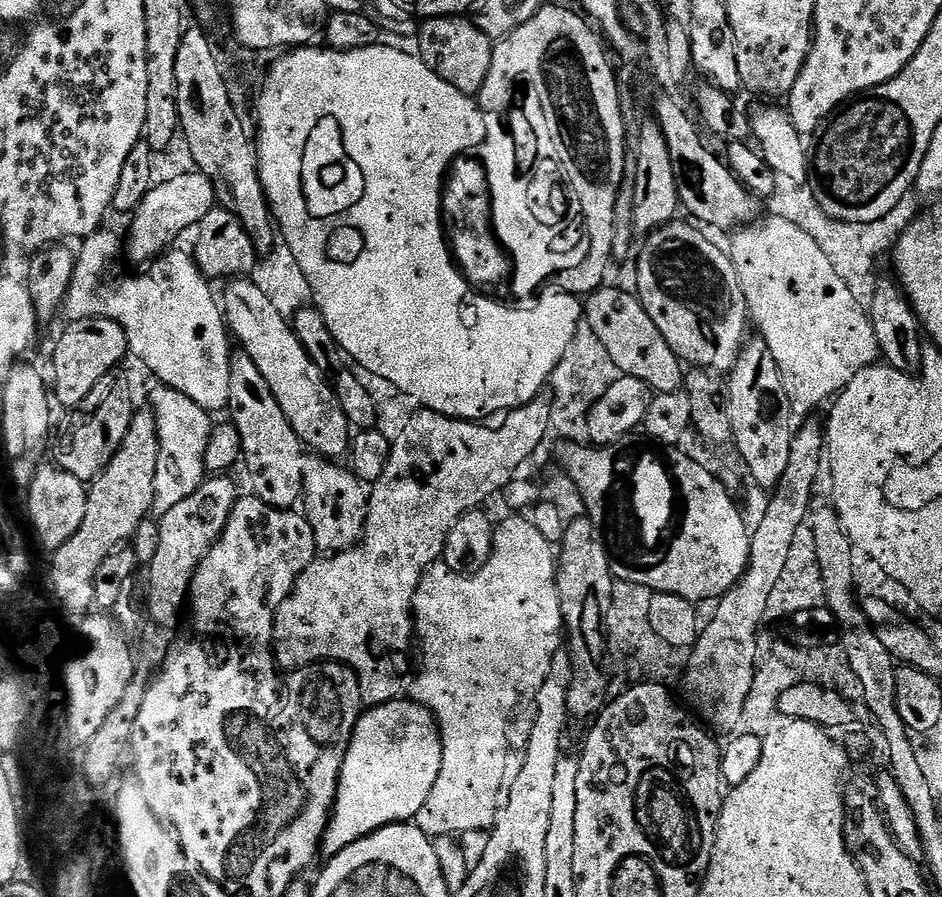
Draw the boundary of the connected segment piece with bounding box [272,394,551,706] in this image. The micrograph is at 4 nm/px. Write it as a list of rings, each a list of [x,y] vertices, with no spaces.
[[[541,394],[530,403],[520,408],[513,408],[503,417],[504,425],[501,428],[487,428],[487,423],[473,422],[471,420],[456,420],[452,416],[444,416],[438,410],[416,410],[409,415],[404,427],[399,429],[392,445],[392,453],[388,459],[386,470],[382,478],[378,478],[370,488],[368,498],[368,517],[364,523],[364,534],[355,548],[347,548],[345,552],[325,555],[323,558],[313,560],[306,570],[296,579],[296,585],[292,592],[282,602],[282,606],[276,611],[276,621],[272,623],[272,643],[277,665],[284,670],[299,670],[309,667],[317,662],[335,662],[346,664],[360,679],[360,698],[365,705],[389,704],[392,700],[401,699],[404,692],[413,687],[414,668],[412,672],[412,660],[408,657],[408,651],[414,648],[414,605],[416,603],[416,591],[422,582],[422,578],[428,573],[428,568],[437,563],[444,556],[444,547],[448,541],[450,530],[454,530],[454,522],[462,518],[464,512],[470,512],[481,507],[483,500],[491,498],[495,492],[503,493],[508,483],[517,479],[520,467],[535,454],[540,448],[540,443],[550,436],[551,429],[551,402],[547,395]]]

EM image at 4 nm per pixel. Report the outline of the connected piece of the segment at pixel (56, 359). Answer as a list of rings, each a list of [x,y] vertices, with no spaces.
[[[93,316],[91,320],[74,320],[71,321],[67,325],[69,328],[65,330],[64,333],[60,336],[60,341],[56,344],[56,353],[52,356],[52,378],[50,374],[50,380],[53,384],[56,383],[56,392],[54,388],[54,400],[55,403],[58,405],[58,403],[61,404],[64,408],[72,408],[72,410],[79,409],[80,405],[83,404],[84,399],[87,398],[87,396],[90,394],[90,390],[94,390],[94,386],[98,386],[98,382],[106,375],[115,373],[117,371],[116,368],[119,366],[120,363],[123,362],[124,356],[127,357],[129,355],[128,351],[128,339],[126,338],[126,334],[122,330],[122,326],[118,322],[114,322],[113,320],[107,320],[105,316]]]

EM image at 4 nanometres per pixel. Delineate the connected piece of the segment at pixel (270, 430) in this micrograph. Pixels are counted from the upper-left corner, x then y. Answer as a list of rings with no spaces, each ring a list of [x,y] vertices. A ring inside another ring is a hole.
[[[260,380],[256,390],[237,389],[232,397],[229,397],[226,404],[232,407],[232,420],[234,426],[220,425],[213,431],[213,435],[207,444],[205,452],[205,464],[209,473],[220,474],[228,470],[229,464],[234,463],[239,454],[240,448],[244,451],[244,464],[248,467],[248,476],[252,479],[251,491],[262,501],[272,508],[282,508],[292,510],[297,507],[300,495],[306,492],[306,476],[304,480],[304,452],[306,445],[298,438],[298,434],[290,426],[286,414],[282,414],[282,406],[278,406],[278,398],[274,398],[273,391],[269,389],[269,383]]]

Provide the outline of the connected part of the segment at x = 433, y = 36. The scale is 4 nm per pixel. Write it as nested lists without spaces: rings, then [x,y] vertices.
[[[436,16],[425,20],[416,35],[419,55],[456,89],[474,96],[486,80],[491,64],[493,41],[467,17]]]

